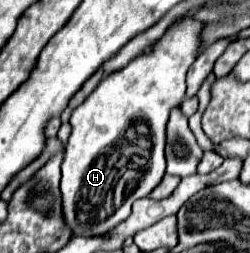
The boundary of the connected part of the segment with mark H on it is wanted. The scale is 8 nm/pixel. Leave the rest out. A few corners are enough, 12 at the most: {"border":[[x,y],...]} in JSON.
{"border":[[202,24],[106,76],[72,112],[62,206],[76,236],[162,180],[166,116]]}

